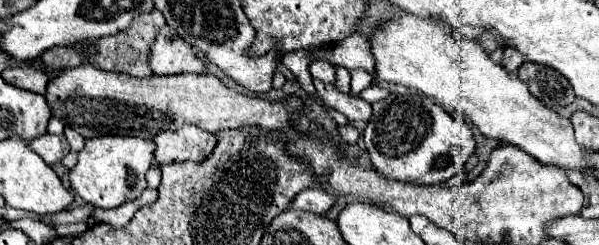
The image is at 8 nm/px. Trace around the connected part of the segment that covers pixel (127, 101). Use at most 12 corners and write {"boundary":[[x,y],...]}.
{"boundary":[[87,61],[51,77],[53,117],[85,139],[197,125],[291,127],[289,103],[213,75],[131,77]]}

